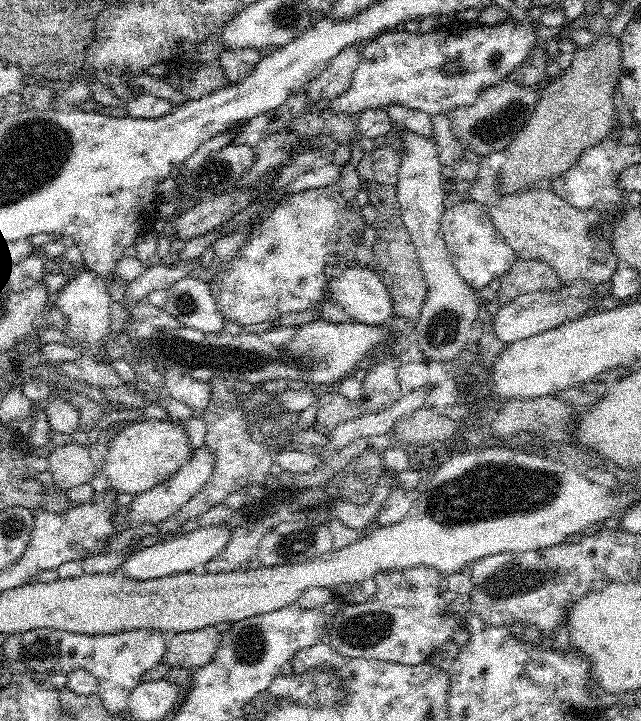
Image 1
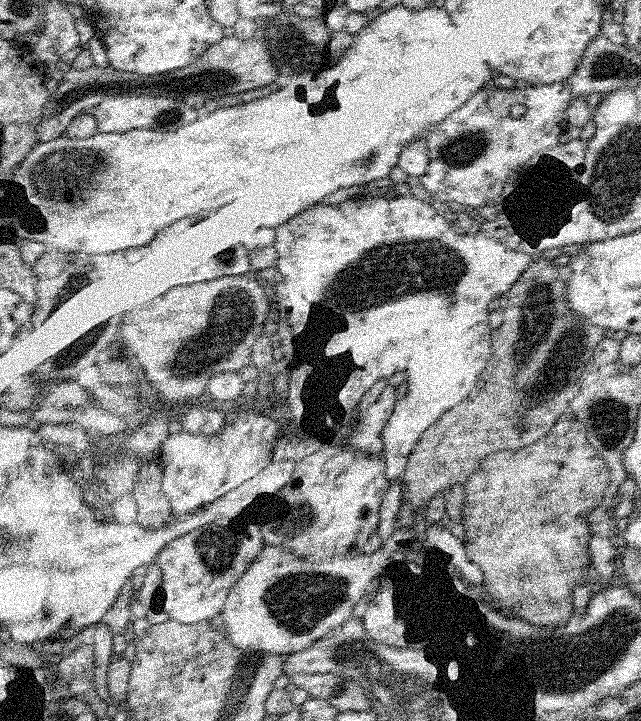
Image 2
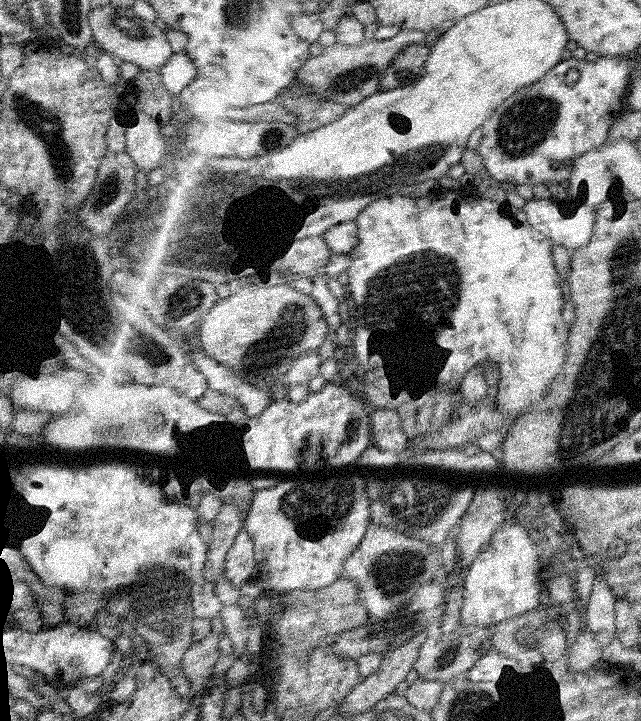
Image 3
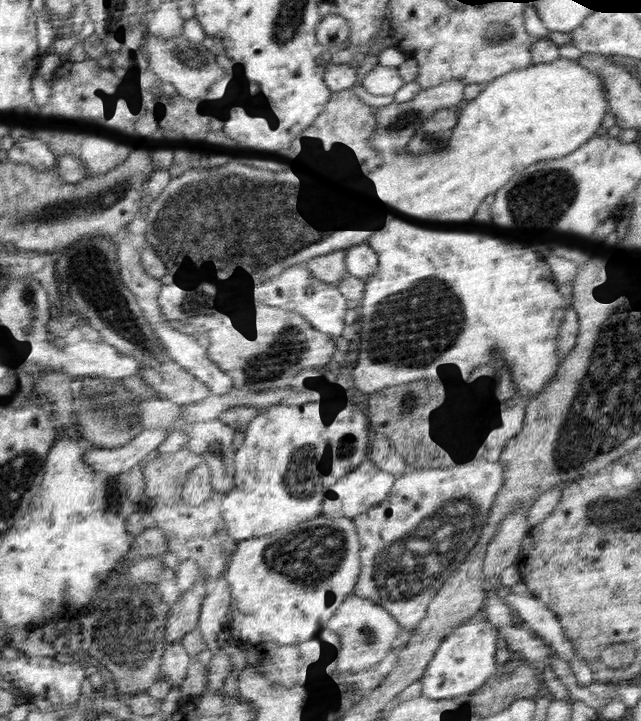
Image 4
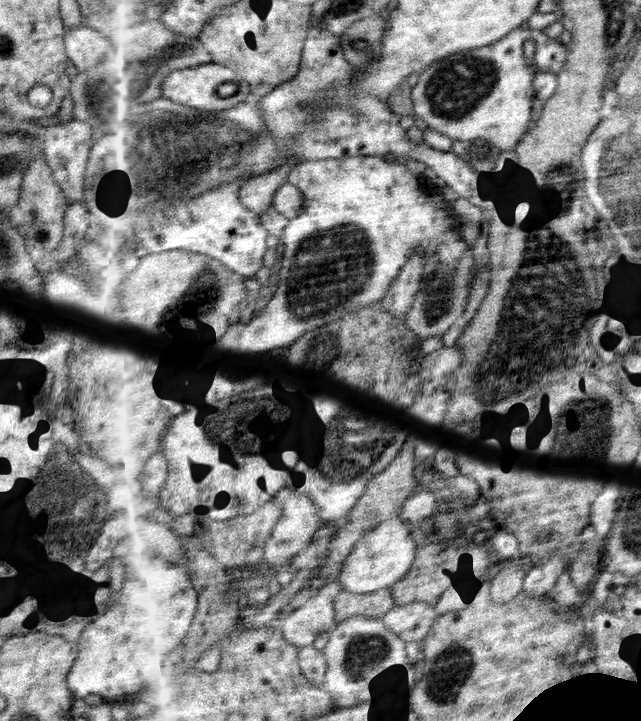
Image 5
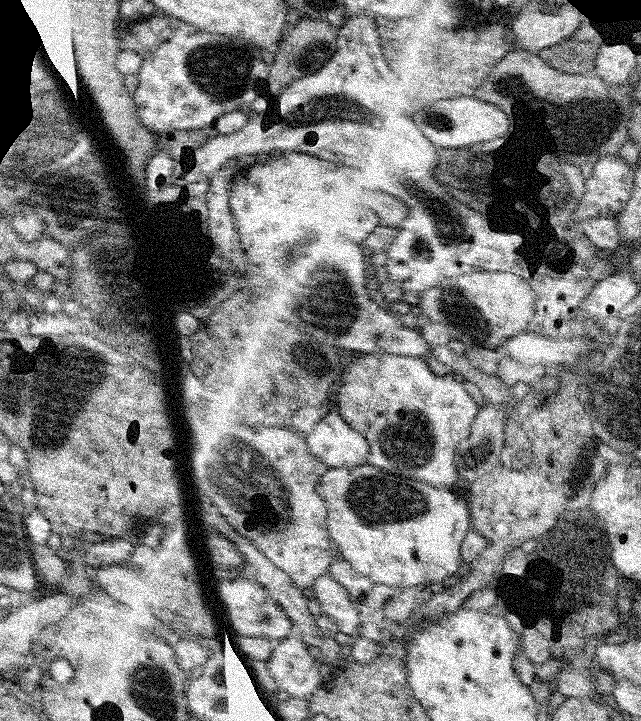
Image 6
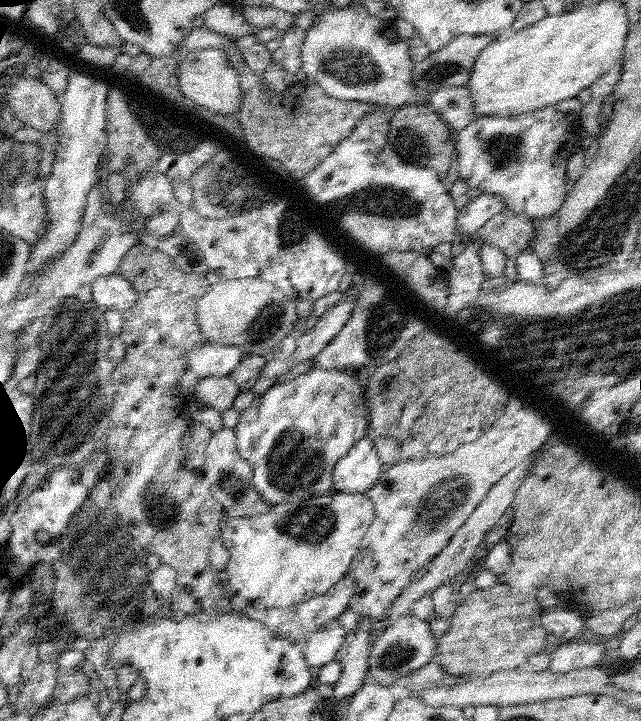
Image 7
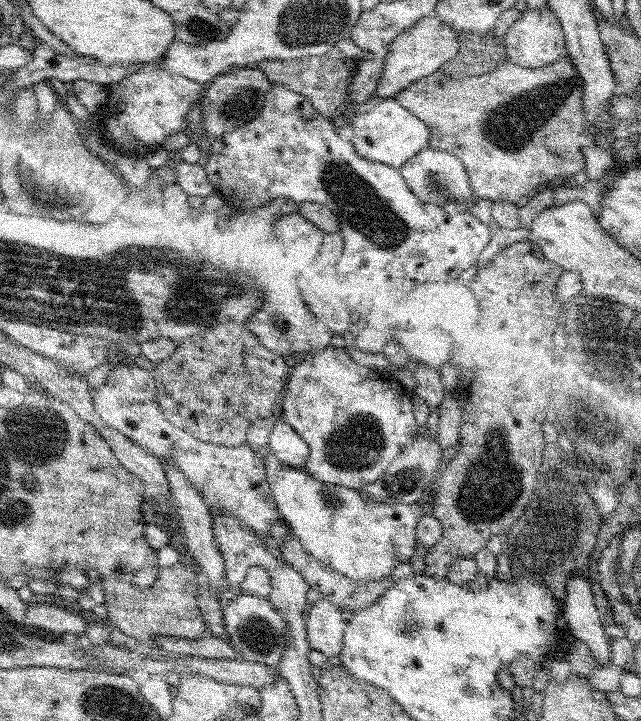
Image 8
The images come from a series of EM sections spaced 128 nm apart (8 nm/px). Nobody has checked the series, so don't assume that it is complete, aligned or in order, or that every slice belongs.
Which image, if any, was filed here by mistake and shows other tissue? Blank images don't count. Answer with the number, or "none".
1

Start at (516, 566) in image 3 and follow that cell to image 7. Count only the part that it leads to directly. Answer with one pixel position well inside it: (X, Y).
(408, 645)

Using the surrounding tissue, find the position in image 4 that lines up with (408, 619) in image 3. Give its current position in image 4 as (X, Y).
(375, 680)

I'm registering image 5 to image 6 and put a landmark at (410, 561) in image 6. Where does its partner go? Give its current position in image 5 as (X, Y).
(221, 485)

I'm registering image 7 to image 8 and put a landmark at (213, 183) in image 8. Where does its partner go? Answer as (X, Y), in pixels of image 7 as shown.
(438, 228)

